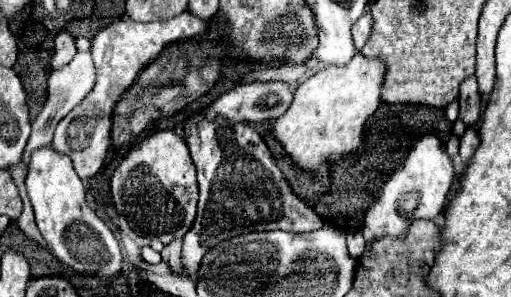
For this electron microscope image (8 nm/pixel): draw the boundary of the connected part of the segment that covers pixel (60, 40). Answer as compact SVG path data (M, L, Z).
M58 33L54 39L54 55L50 59L50 69L60 69L66 63L72 61L72 57L76 55L76 47L74 47L74 37L68 33Z

